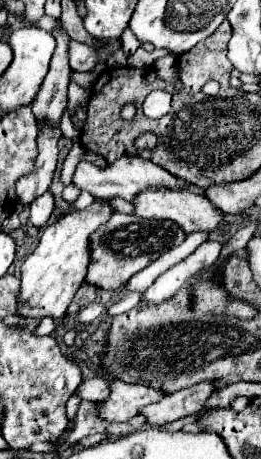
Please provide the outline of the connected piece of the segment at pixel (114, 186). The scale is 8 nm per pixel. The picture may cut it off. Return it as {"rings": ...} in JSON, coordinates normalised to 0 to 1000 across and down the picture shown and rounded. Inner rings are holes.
{"rings":[[[479,340],[479,344],[456,344],[448,353],[418,357],[410,366],[372,366],[364,357],[333,353],[333,349],[310,349],[295,357],[295,370],[287,370],[287,383],[280,383],[280,401],[303,410],[303,414],[333,414],[349,418],[364,431],[387,431],[387,436],[425,436],[425,431],[471,431],[487,440],[510,440],[540,418],[556,414],[586,414],[586,410],[632,410],[632,414],[709,414],[724,410],[732,401],[724,397],[701,397],[693,388],[617,370],[617,362],[571,353],[571,349],[548,349],[533,340]]]}

